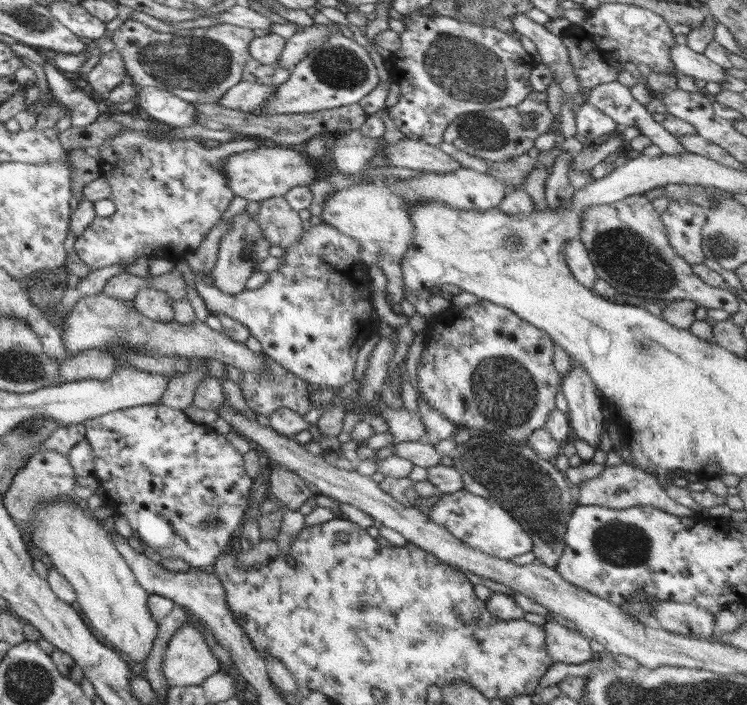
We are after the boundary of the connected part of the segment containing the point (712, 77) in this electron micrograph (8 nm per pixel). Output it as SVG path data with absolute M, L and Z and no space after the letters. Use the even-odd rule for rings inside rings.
M673 44L669 49L669 58L676 71L690 76L695 80L716 82L722 86L727 76L723 69L720 69L714 62L684 46L684 44Z

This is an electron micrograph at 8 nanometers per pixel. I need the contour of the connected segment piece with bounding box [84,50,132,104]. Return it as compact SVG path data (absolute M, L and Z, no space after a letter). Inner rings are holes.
M112 51L102 54L100 62L92 71L84 76L97 99L103 104L107 103L110 91L118 84L132 83L132 78L125 72L125 65L120 53Z

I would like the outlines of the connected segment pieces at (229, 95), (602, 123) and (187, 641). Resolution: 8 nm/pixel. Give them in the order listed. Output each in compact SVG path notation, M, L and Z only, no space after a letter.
M238 82L220 98L220 106L242 112L260 111L266 99L278 86L266 86L250 82Z
M586 101L580 103L576 112L576 126L579 135L587 139L598 139L601 136L614 135L617 122L614 122L606 113L598 110Z
M188 622L172 635L162 657L162 674L169 688L201 685L219 669L220 662L206 644L203 632Z

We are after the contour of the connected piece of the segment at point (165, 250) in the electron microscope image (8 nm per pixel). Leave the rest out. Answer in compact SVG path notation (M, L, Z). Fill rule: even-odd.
M152 123L152 128L142 131L126 127L114 134L113 138L106 138L106 141L98 146L101 176L108 180L112 188L109 199L116 206L116 211L108 217L96 215L75 242L76 254L89 269L96 270L122 263L130 266L141 256L162 256L176 263L195 252L209 230L221 220L223 212L234 198L234 191L228 187L226 175L222 170L224 158L272 145L264 138L248 135L235 141L222 142L214 148L206 148L202 139L167 140L167 133L172 133L173 130L174 127L168 123L160 123L158 127L156 123Z

